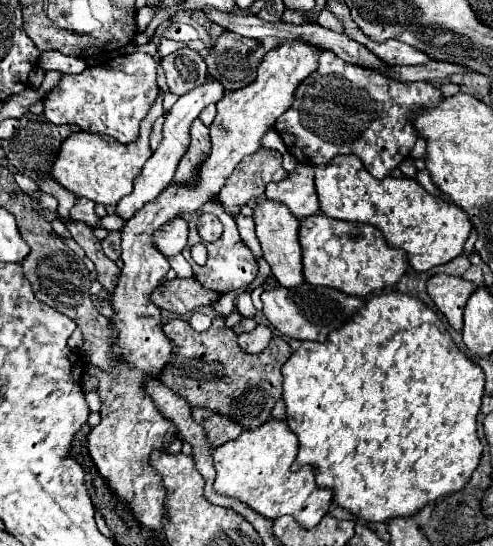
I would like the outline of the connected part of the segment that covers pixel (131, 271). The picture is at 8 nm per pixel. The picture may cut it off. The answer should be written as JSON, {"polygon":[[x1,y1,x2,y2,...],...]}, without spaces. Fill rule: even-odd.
{"polygon":[[285,40,281,46,269,52,269,56,265,56,261,62,261,68,257,68,257,80,249,84,249,88,227,92,217,102,217,116,209,126,213,150,199,166,199,178,195,186,167,186,149,206,145,204,145,208,127,220,121,230,123,268,117,288,109,298,115,310,109,320,113,332,117,334,113,356,119,358,119,366,117,370,85,366,85,374,97,378,97,394,101,398,101,422,87,434,87,452,99,474,109,482,117,496,129,504,133,516,149,530,159,530,165,522,165,488,161,484,159,472,149,464,149,456,153,450,163,450,163,446,177,436,177,426,157,410,151,396,145,392,145,380,161,380,161,372,171,360,173,350,173,342,163,332,161,310,151,302,151,294,157,290,169,270,167,258,161,256,157,248,153,248,151,234,167,220,177,218,179,212,195,212,209,198,217,196,219,188,225,184,227,176,241,162,241,158,259,150,259,140,263,134,271,130,275,120,291,106,297,84,317,70,319,54,319,48,297,40]]}

